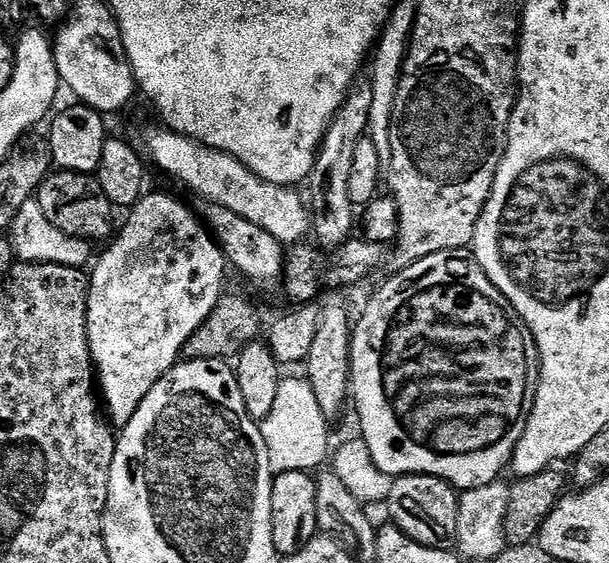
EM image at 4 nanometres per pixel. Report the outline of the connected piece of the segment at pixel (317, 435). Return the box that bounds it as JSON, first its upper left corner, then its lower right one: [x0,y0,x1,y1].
[263,377,331,474]

